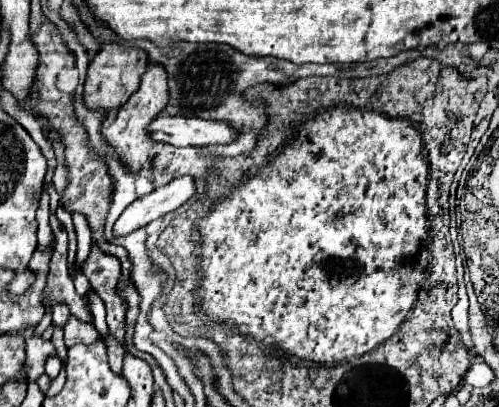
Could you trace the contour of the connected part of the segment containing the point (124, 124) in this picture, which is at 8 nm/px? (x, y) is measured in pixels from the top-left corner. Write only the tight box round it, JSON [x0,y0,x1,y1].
[102,65,170,169]

